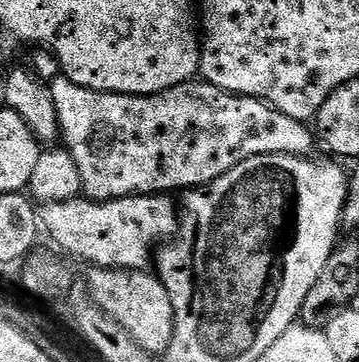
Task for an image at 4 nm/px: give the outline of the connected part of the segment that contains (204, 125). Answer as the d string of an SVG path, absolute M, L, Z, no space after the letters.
M58 74L54 81L49 81L48 87L52 94L52 102L56 102L56 118L58 119L61 143L66 151L72 154L72 158L76 162L76 170L80 172L80 182L82 183L82 196L88 200L119 200L125 196L174 194L177 188L189 190L212 182L216 178L220 178L220 174L228 174L228 170L232 170L232 166L240 166L240 162L244 162L253 156L271 156L272 154L310 156L313 153L313 148L316 148L316 136L309 123L296 118L288 118L288 114L280 114L280 110L276 110L272 105L266 104L262 100L237 96L231 92L220 90L201 78L188 80L184 84L177 84L166 92L157 92L154 96L129 96L128 94L116 94L115 92L88 90L84 86L72 82L65 74Z

